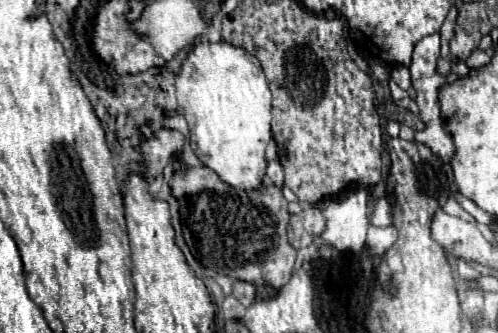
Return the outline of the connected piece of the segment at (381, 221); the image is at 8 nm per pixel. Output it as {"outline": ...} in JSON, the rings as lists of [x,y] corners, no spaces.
{"outline":[[[376,198],[374,200],[374,212],[370,222],[374,226],[390,226],[392,224],[392,214],[390,214],[390,204],[386,198]]]}

